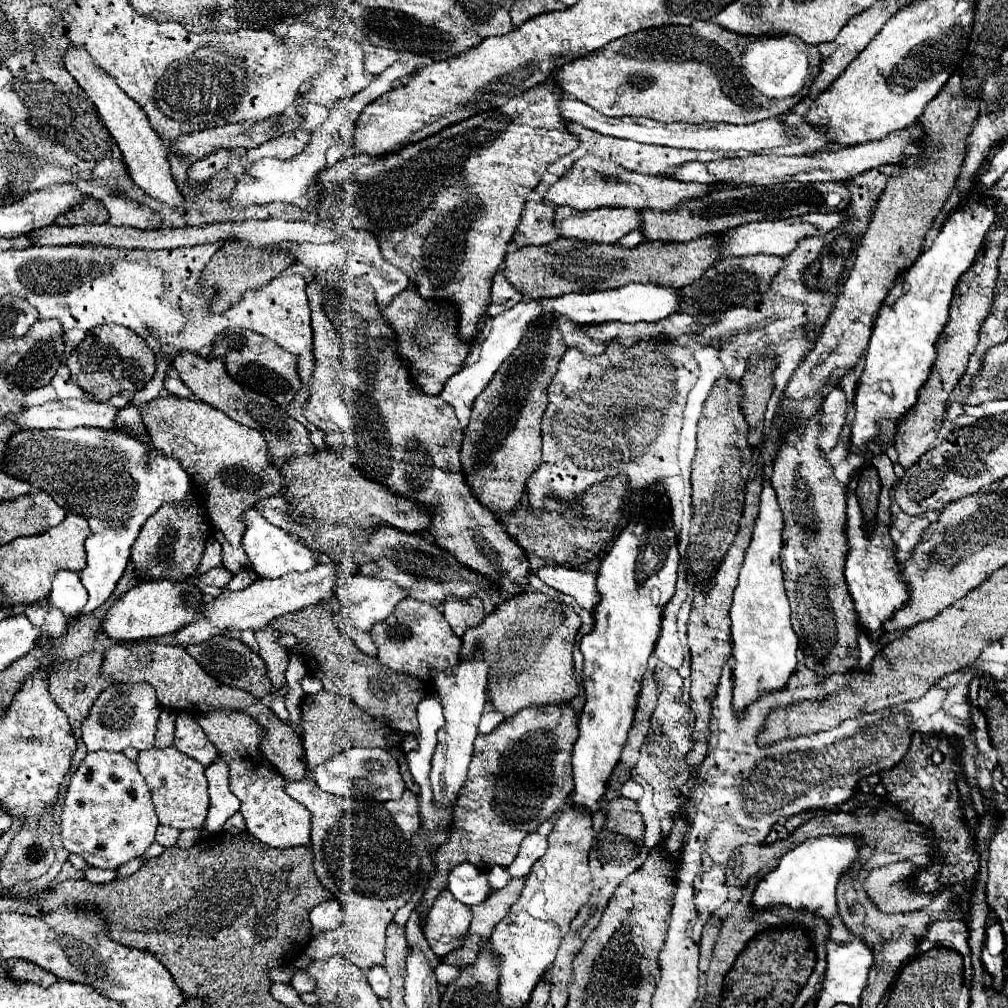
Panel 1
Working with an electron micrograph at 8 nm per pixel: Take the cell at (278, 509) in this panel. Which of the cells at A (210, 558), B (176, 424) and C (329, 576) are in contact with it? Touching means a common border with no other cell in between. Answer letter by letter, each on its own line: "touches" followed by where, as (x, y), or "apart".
A: apart
B: touches (267, 497)
C: apart

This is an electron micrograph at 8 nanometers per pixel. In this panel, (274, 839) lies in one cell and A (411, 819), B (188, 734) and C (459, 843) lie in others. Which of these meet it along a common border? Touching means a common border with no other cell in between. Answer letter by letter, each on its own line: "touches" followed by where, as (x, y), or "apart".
A: touches (300, 804)
B: touches (206, 735)
C: apart

